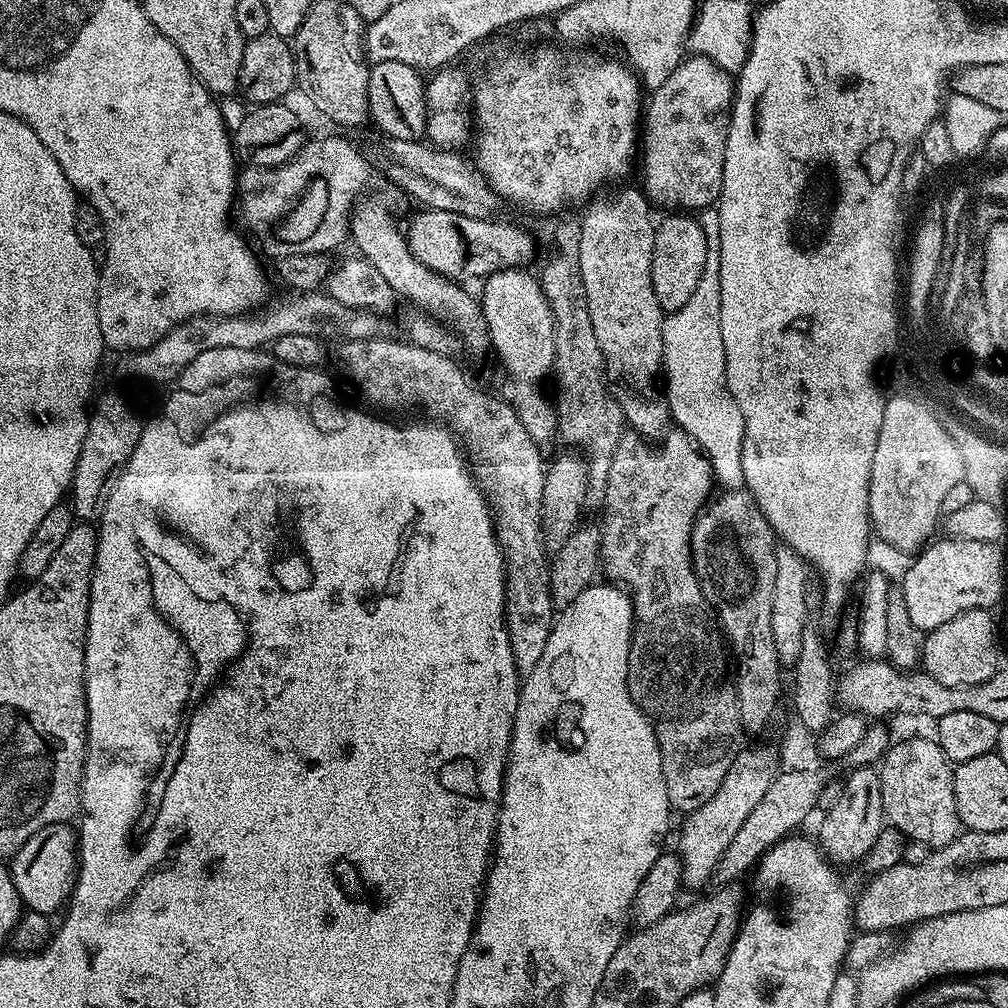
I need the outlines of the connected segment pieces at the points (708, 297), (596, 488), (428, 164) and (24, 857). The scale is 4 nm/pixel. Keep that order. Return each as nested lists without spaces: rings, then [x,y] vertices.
[[[713,206],[700,210],[698,219],[702,232],[706,236],[706,262],[702,276],[694,294],[677,312],[669,312],[662,326],[662,391],[668,402],[668,410],[675,427],[685,432],[704,452],[704,457],[712,466],[715,483],[721,489],[744,488],[742,474],[742,438],[744,437],[744,419],[738,402],[728,393],[724,383],[724,347],[722,346],[722,326],[720,325],[720,300],[716,296],[716,280],[720,277],[720,210]]]
[[[566,212],[557,220],[554,228],[556,252],[538,278],[550,302],[551,313],[554,314],[555,358],[550,373],[550,388],[554,390],[552,401],[556,414],[556,432],[568,446],[586,448],[585,489],[591,501],[594,499],[600,502],[604,499],[617,447],[626,432],[626,422],[621,407],[614,401],[604,379],[605,362],[590,321],[586,286],[583,285],[579,265],[580,216]]]
[[[384,136],[366,148],[369,164],[373,169],[384,171],[386,179],[397,184],[402,191],[428,210],[446,210],[466,218],[489,219],[496,208],[497,193],[488,186],[476,170],[471,159],[459,156],[456,150],[439,150],[420,140],[403,140]]]
[[[71,823],[51,824],[30,837],[10,860],[12,881],[27,911],[51,917],[67,905],[78,871],[78,832]]]

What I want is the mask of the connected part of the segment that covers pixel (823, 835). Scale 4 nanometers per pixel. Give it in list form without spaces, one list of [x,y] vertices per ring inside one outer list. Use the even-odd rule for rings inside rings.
[[[865,766],[852,768],[849,773],[848,780],[843,781],[842,798],[838,798],[837,804],[823,813],[824,821],[820,824],[818,835],[818,843],[824,855],[840,866],[852,864],[855,860],[863,861],[879,845],[876,843],[880,840],[880,831],[886,828],[879,771],[875,767]]]

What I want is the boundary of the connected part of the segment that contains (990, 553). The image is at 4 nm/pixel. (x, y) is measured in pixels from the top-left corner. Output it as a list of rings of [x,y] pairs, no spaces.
[[[943,538],[929,543],[915,557],[916,560],[904,572],[904,585],[902,591],[906,598],[906,610],[910,613],[910,622],[921,633],[927,634],[949,622],[963,611],[975,608],[995,609],[1000,595],[1004,592],[1004,556],[1000,553],[1001,545],[990,541],[968,541],[962,539]]]

